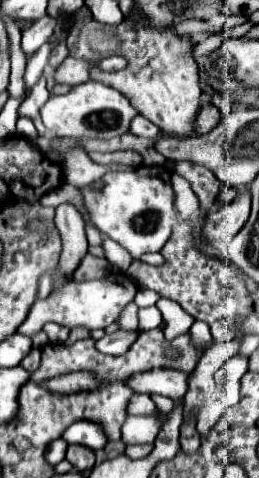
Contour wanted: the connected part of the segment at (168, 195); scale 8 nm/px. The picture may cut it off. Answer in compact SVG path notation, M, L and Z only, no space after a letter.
M141 165L131 171L109 171L99 177L97 183L101 183L101 189L95 185L81 187L83 203L93 225L125 247L133 259L139 259L143 253L161 251L171 235L173 225L177 223L169 167Z

